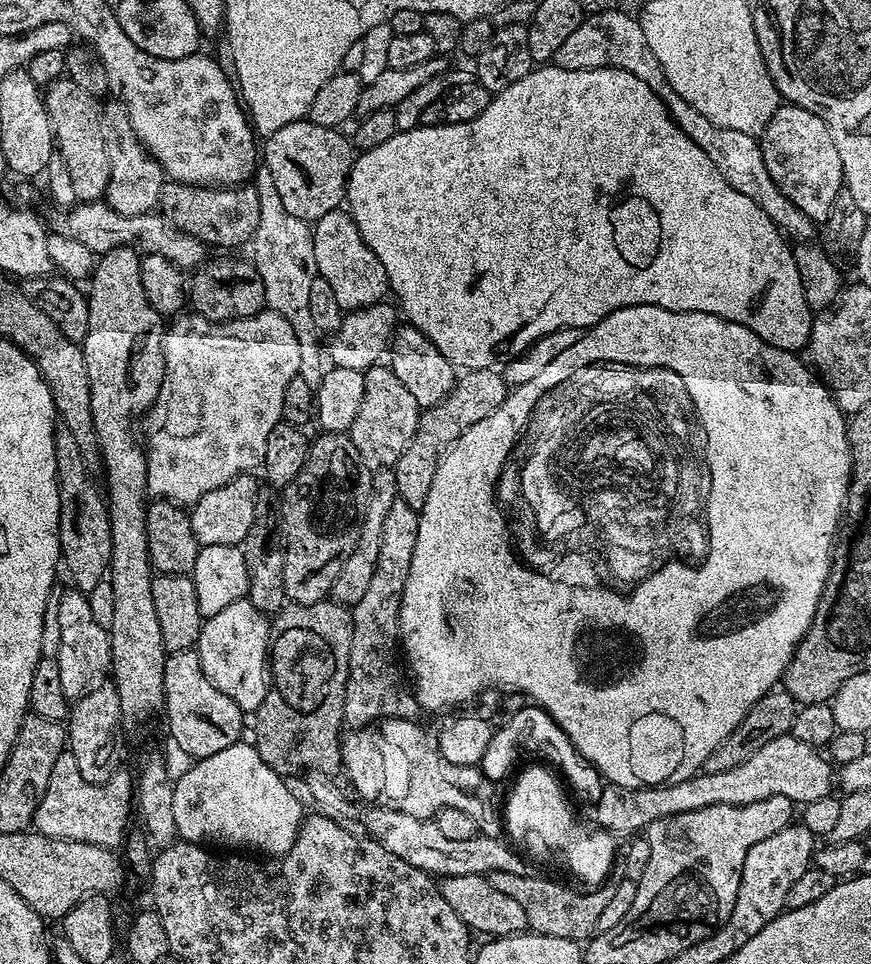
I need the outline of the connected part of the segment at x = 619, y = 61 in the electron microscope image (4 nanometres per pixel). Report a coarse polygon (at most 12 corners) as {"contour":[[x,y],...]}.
{"contour":[[585,15],[555,67],[621,68],[640,80],[635,15]]}

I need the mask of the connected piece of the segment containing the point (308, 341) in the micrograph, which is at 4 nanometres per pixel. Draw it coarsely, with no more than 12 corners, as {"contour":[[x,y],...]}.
{"contour":[[270,168],[252,187],[250,241],[267,309],[290,323],[299,376],[326,371],[309,291],[318,275],[311,225],[286,210]]}

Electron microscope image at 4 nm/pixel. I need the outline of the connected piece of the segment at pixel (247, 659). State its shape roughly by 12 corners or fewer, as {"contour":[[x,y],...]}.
{"contour":[[245,598],[194,651],[245,714],[270,683],[270,620]]}

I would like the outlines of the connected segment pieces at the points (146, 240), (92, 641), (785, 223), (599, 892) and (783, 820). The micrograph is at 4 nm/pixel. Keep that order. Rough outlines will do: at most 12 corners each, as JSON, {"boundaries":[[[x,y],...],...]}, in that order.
{"boundaries":[[[107,202],[67,209],[63,231],[97,254],[131,246],[181,270],[206,260],[203,241],[159,214]],[[59,593],[54,659],[75,702],[109,679],[110,632],[87,595]],[[722,129],[711,158],[727,184],[800,242],[816,225],[774,185],[760,143]],[[493,872],[533,933],[584,942],[615,887]],[[785,796],[715,804],[646,829],[650,863],[636,893],[654,896],[690,862],[724,878],[728,850],[793,823]]]}

